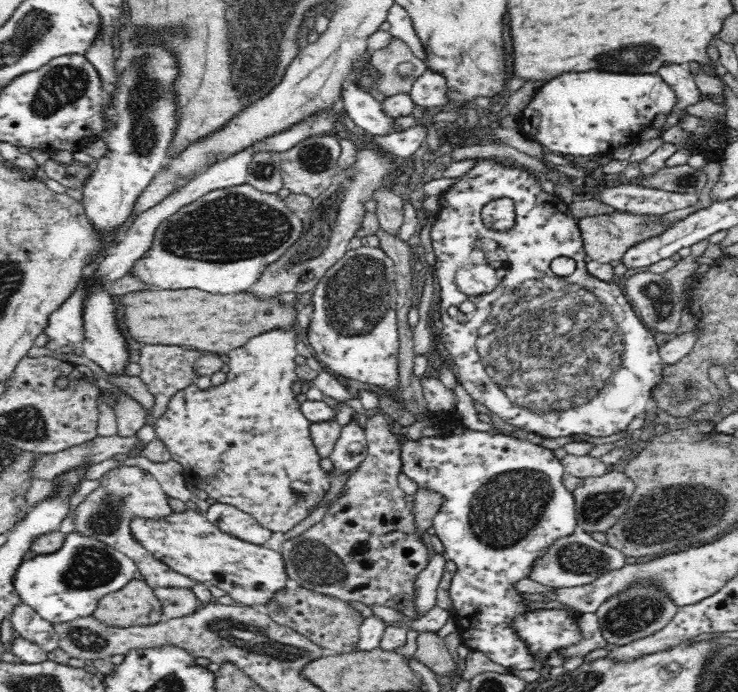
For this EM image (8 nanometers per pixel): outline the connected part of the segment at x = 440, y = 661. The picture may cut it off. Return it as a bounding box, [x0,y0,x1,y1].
[415,632,454,675]

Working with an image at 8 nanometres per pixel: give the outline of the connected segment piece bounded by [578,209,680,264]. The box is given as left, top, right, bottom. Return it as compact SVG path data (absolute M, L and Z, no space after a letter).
M616 209L611 213L604 213L596 216L589 216L578 219L579 231L585 244L585 251L588 259L609 264L614 260L620 260L632 246L638 246L638 242L662 237L668 230L674 229L678 220L668 221L664 218L666 213L640 214L626 212Z

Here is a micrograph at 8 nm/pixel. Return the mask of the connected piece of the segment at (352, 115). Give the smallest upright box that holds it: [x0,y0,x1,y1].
[340,80,394,136]

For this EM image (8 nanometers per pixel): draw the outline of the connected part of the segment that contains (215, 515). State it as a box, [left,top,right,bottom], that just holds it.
[204,502,273,545]

